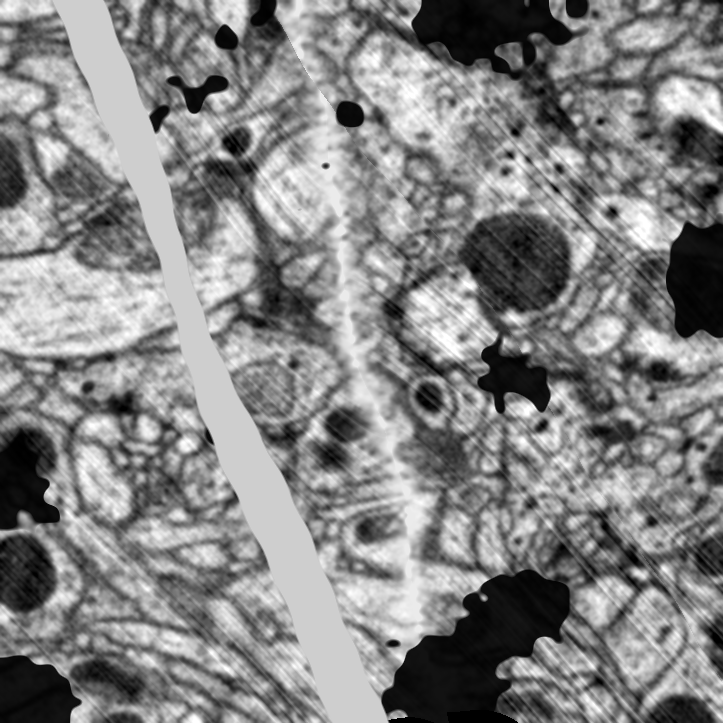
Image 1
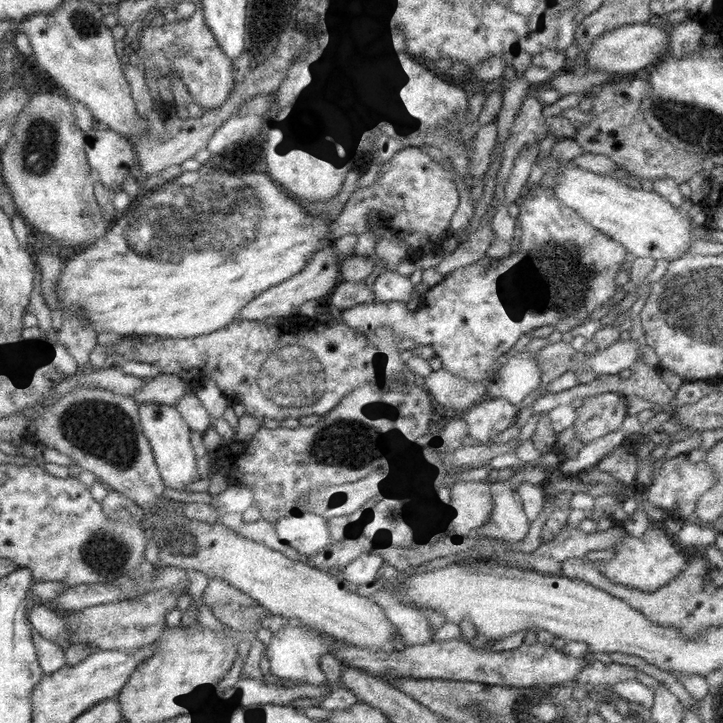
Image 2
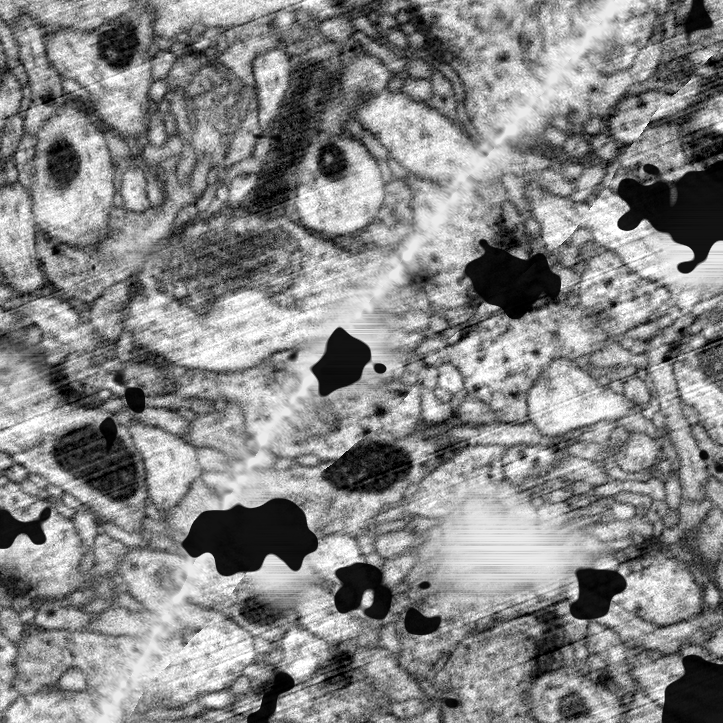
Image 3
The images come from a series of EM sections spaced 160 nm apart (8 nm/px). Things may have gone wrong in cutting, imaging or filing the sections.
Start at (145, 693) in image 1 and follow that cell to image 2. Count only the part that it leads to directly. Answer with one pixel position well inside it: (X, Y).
(59, 700)

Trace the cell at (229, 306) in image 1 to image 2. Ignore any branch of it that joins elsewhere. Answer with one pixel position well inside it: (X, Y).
(321, 277)

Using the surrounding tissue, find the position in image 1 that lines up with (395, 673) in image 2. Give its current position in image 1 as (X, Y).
(304, 708)

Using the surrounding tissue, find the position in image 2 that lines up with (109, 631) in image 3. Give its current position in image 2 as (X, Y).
(120, 596)

